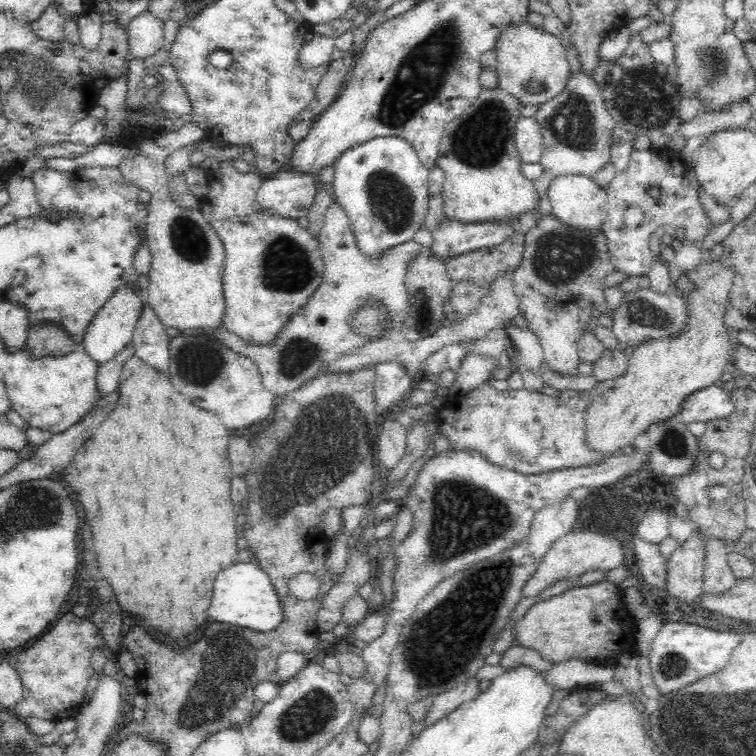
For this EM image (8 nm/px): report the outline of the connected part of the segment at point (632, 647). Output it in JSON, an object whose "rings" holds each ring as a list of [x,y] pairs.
{"rings":[[[608,581],[569,587],[560,594],[535,602],[526,611],[523,618],[516,621],[514,632],[507,632],[507,635],[512,636],[513,640],[517,641],[524,650],[536,650],[542,655],[542,658],[550,660],[556,666],[568,658],[611,665],[616,662],[616,656],[620,656],[622,652],[638,652],[633,631],[635,623],[627,614],[626,605],[622,600],[622,592],[623,586]]]}

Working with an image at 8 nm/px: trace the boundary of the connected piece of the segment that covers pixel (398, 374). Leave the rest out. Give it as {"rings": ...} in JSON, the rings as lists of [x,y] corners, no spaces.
{"rings":[[[394,361],[372,366],[375,370],[374,397],[380,412],[395,411],[407,396],[406,390],[414,386],[406,367]]]}

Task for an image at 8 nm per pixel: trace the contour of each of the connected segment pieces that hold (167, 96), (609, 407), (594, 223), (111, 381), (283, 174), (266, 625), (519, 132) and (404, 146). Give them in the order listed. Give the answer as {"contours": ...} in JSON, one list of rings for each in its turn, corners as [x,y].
{"contours":[[[[167,61],[158,66],[159,77],[166,78],[164,92],[157,101],[157,106],[169,113],[191,114],[191,104],[184,87],[180,85],[175,68]]],[[[707,250],[702,254],[700,262],[693,268],[684,270],[683,273],[692,288],[688,292],[681,292],[682,299],[686,301],[686,309],[690,311],[683,332],[676,337],[666,339],[653,339],[642,342],[634,348],[629,358],[627,370],[614,379],[598,382],[598,385],[587,393],[590,398],[588,414],[586,418],[586,442],[590,448],[603,452],[605,456],[618,454],[620,448],[633,450],[632,440],[636,434],[642,434],[652,423],[658,423],[664,419],[670,419],[680,413],[683,401],[698,390],[706,389],[720,383],[721,375],[728,369],[728,359],[733,342],[723,321],[725,310],[730,306],[729,294],[733,285],[735,272],[724,266],[722,259],[712,259]]],[[[588,174],[556,175],[547,188],[552,213],[560,222],[577,228],[600,229],[607,215],[607,192]]],[[[132,342],[129,343],[114,359],[108,360],[106,364],[99,366],[96,376],[96,389],[101,398],[112,394],[118,389],[118,384],[123,380],[125,363],[128,358],[135,356]]],[[[284,168],[262,183],[255,205],[286,218],[307,216],[314,202],[317,183],[316,176],[311,172],[296,172]]],[[[254,560],[249,562],[234,562],[228,568],[222,568],[217,574],[213,586],[213,596],[207,609],[210,620],[218,622],[230,622],[257,630],[268,632],[276,628],[283,618],[282,605],[277,592],[272,586],[270,577],[258,567]]],[[[518,117],[515,126],[515,144],[521,162],[540,162],[544,151],[543,136],[535,117]]],[[[402,137],[378,138],[364,143],[359,143],[342,152],[332,162],[334,176],[329,190],[334,198],[347,214],[349,223],[354,231],[358,248],[368,256],[376,256],[380,259],[382,252],[388,248],[402,244],[410,240],[424,222],[424,216],[428,210],[428,174],[429,168],[422,164],[414,147]]]]}

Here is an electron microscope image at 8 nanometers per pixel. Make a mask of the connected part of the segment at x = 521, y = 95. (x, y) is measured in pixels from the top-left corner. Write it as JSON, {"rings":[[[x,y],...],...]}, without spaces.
{"rings":[[[520,23],[504,29],[495,44],[497,87],[515,96],[522,106],[539,104],[558,96],[567,85],[571,70],[560,39],[543,28]]]}

